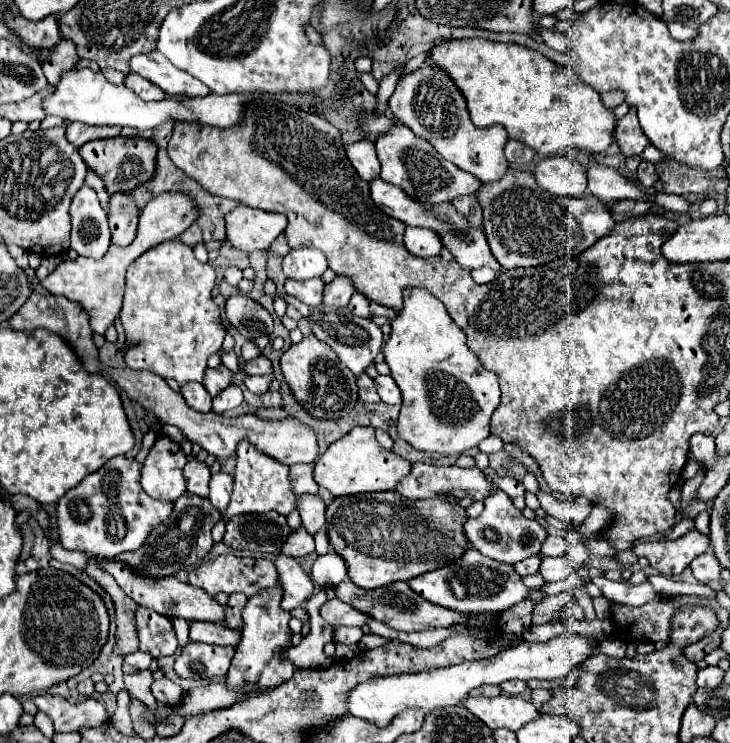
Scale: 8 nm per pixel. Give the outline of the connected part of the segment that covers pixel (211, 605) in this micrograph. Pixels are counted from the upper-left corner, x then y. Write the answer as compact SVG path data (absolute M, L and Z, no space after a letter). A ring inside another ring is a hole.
M110 561L106 563L106 571L118 581L118 585L142 607L154 609L160 615L166 617L184 617L186 621L212 621L212 623L224 623L226 617L226 605L216 603L214 597L210 597L206 591L200 587L192 587L190 583L182 583L176 577L166 577L166 579L150 579L150 577L140 577L132 573L124 563L120 561Z

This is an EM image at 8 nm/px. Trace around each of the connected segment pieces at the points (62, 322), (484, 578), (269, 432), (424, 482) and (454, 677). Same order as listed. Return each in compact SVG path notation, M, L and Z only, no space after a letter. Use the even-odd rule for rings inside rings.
M32 291L32 295L28 297L28 301L20 307L20 311L16 315L10 317L10 327L18 329L18 331L34 331L34 329L48 329L56 335L60 335L64 341L68 341L68 345L74 349L74 353L78 355L78 359L82 361L82 367L90 373L100 373L100 357L98 357L98 347L92 341L92 329L90 329L90 321L88 321L88 313L84 311L84 307L80 307L80 303L64 299L62 295L40 295L36 291Z
M468 549L462 561L458 561L456 565L446 565L442 569L414 577L408 581L408 585L412 587L412 591L420 593L426 601L432 601L434 605L458 613L476 613L476 611L502 613L528 597L528 587L522 583L520 575L516 575L512 565L484 557L474 549Z
M110 367L108 375L116 385L120 385L128 393L128 397L132 401L138 401L144 409L148 407L164 423L178 427L190 441L200 443L210 455L214 455L220 461L224 461L228 457L234 457L236 455L236 445L242 439L248 439L248 443L254 445L258 451L262 451L264 455L268 455L268 457L272 457L272 459L276 459L276 461L280 461L284 465L314 463L316 461L318 441L316 441L314 431L310 427L306 427L306 425L298 423L292 417L286 417L282 421L264 421L264 419L260 419L256 415L222 417L222 415L216 415L214 411L198 413L198 411L192 411L188 407L188 403L184 401L184 397L180 393L172 391L168 387L168 383L160 375L156 375L152 371L132 371L128 367L124 367L124 369Z
M412 463L412 471L404 479L400 479L400 483L396 485L396 491L408 499L430 499L438 495L454 495L456 499L462 499L464 495L470 495L476 501L480 501L480 499L486 499L494 489L498 487L476 467L470 467L470 469L460 469L456 465L434 467L426 463Z
M564 633L548 643L520 643L516 647L508 647L494 657L480 661L464 661L452 667L428 669L420 673L400 673L400 675L384 675L372 677L360 685L356 685L348 693L348 711L356 717L376 723L378 727L386 727L392 717L406 709L420 709L426 713L452 707L462 703L468 693L486 683L504 683L508 679L560 679L566 677L576 665L594 655L592 639L580 637L576 633Z

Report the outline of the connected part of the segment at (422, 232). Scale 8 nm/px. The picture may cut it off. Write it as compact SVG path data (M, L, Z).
M406 227L404 245L416 257L434 257L442 251L440 237L434 231L422 227Z

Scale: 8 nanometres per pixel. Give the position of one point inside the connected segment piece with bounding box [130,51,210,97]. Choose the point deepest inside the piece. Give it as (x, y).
(152, 66)

